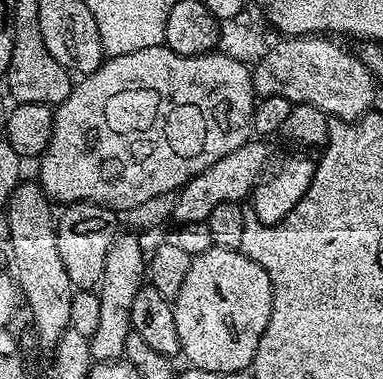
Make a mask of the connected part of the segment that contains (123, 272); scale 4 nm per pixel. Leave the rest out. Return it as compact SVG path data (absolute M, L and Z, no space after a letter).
M122 232L113 240L111 251L107 251L107 263L103 267L97 293L100 308L99 331L95 331L95 335L89 338L94 362L122 360L127 347L127 335L133 332L131 302L147 281L147 249L141 246L137 237L140 236L136 232Z

